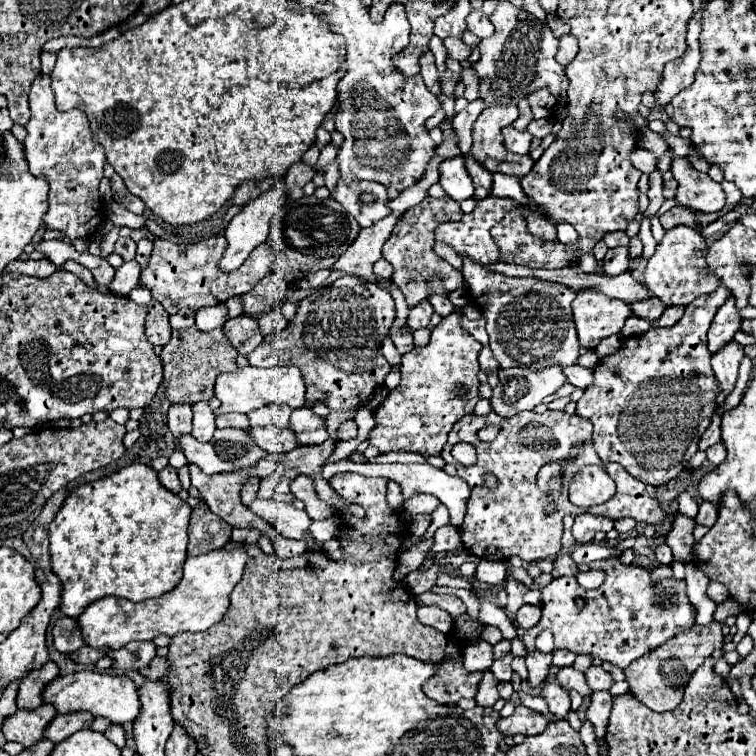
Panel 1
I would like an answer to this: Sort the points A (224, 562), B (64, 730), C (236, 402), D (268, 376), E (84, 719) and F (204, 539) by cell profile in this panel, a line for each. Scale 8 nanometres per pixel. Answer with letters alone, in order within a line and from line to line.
A
B E
C D
F

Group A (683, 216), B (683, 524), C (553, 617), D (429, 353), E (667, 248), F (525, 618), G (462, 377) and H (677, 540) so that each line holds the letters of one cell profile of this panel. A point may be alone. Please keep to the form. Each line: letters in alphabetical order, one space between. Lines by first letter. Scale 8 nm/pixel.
A
B H
C
D G
E
F

